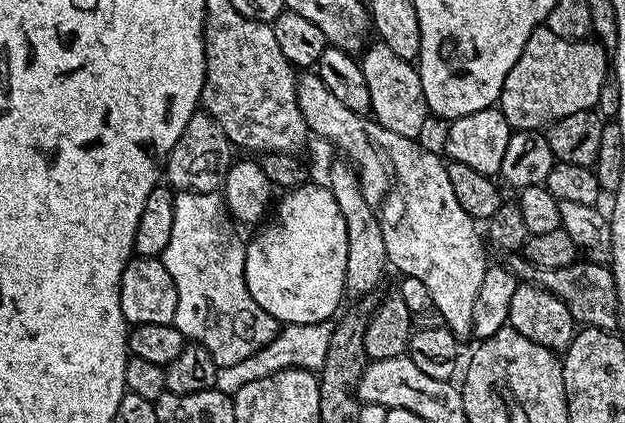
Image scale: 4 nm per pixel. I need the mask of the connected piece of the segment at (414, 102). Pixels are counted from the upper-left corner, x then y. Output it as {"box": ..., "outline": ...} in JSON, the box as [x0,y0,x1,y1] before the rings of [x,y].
{"box":[359,42,430,137],"outline":[[[379,42],[371,44],[367,45],[366,51],[359,57],[362,70],[366,74],[366,86],[370,86],[371,115],[376,123],[386,126],[386,130],[394,130],[394,134],[419,137],[424,123],[430,120],[430,113],[422,94],[417,65],[413,61],[398,58],[398,54],[390,50],[390,46]]]}

